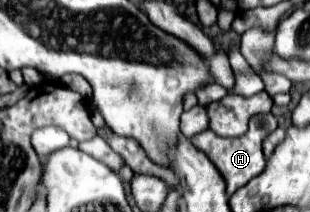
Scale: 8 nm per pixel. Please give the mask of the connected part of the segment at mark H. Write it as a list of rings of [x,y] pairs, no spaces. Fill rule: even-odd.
[[[268,112],[268,114],[256,114],[256,116],[252,116],[250,118],[248,132],[244,136],[238,136],[238,138],[222,138],[218,134],[212,134],[212,130],[204,130],[204,132],[196,134],[192,138],[192,142],[194,142],[194,146],[198,150],[206,152],[208,158],[214,162],[214,166],[220,170],[220,174],[224,176],[226,186],[228,186],[228,196],[232,196],[238,188],[242,188],[252,178],[256,178],[256,174],[262,174],[264,164],[266,164],[266,158],[262,154],[262,140],[270,132],[274,132],[276,128],[278,128],[278,120],[274,118],[272,112]]]

